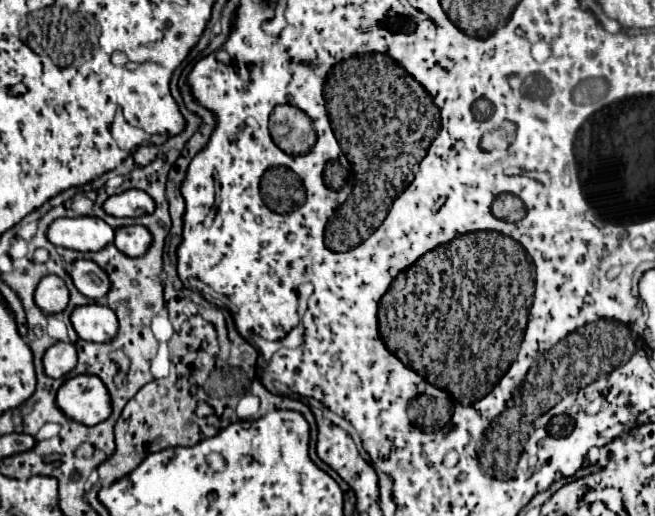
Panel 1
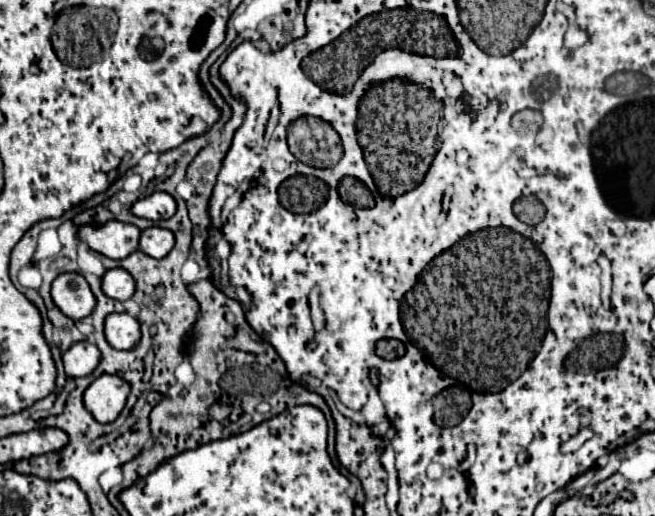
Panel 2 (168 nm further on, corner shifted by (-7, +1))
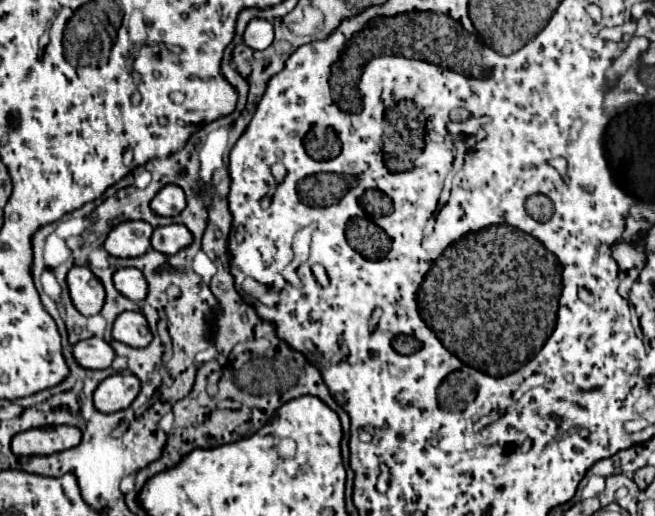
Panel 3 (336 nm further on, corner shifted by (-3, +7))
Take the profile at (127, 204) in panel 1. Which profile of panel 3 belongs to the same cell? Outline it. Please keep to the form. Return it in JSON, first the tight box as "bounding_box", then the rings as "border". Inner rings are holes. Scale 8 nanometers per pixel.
{"bounding_box":[150,185,186,217],"border":[[[166,185],[150,203],[150,207],[164,217],[176,217],[186,207],[186,195],[178,185]]]}

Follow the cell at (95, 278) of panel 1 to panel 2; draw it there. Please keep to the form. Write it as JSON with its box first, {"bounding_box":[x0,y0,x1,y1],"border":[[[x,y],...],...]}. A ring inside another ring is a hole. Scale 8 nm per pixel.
{"bounding_box":[100,267,134,301],"border":[[[120,267],[106,269],[104,275],[100,277],[100,283],[102,283],[104,295],[108,295],[112,299],[118,299],[118,301],[126,301],[134,293],[132,277],[124,269],[120,269]]]}

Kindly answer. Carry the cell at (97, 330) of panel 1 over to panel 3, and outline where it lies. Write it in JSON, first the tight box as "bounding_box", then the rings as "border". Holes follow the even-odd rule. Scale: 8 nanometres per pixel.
{"bounding_box":[112,311,152,347],"border":[[[124,311],[118,315],[112,327],[112,335],[116,341],[122,341],[130,347],[146,347],[152,341],[152,331],[148,329],[146,317],[134,311]]]}

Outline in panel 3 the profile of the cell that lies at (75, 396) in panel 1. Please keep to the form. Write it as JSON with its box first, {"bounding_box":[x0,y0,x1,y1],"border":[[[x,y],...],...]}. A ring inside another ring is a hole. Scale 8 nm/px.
{"bounding_box":[94,373,140,413],"border":[[[132,373],[112,375],[94,391],[94,407],[102,413],[116,413],[126,409],[140,393],[140,379]]]}

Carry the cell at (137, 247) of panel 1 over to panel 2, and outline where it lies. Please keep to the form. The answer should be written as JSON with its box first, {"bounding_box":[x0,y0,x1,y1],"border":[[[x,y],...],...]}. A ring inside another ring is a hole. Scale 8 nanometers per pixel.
{"bounding_box":[140,227,174,259],"border":[[[148,227],[140,235],[140,251],[154,259],[162,259],[164,255],[168,255],[172,245],[174,245],[172,233],[162,227]]]}

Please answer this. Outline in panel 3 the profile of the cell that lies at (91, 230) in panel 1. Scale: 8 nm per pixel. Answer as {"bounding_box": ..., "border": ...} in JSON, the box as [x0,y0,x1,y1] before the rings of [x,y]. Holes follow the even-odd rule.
{"bounding_box":[106,221,152,257],"border":[[[128,221],[114,227],[106,239],[106,251],[114,257],[140,257],[150,249],[152,225],[146,221]]]}

